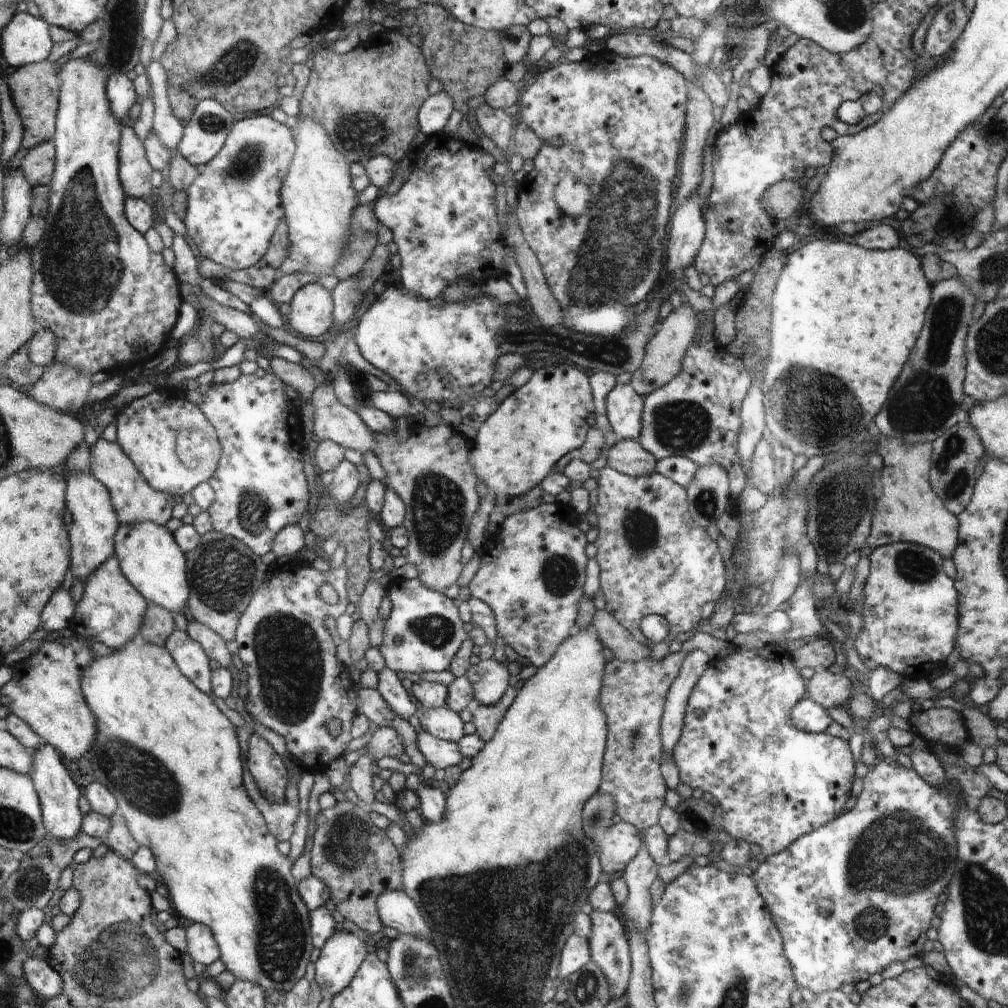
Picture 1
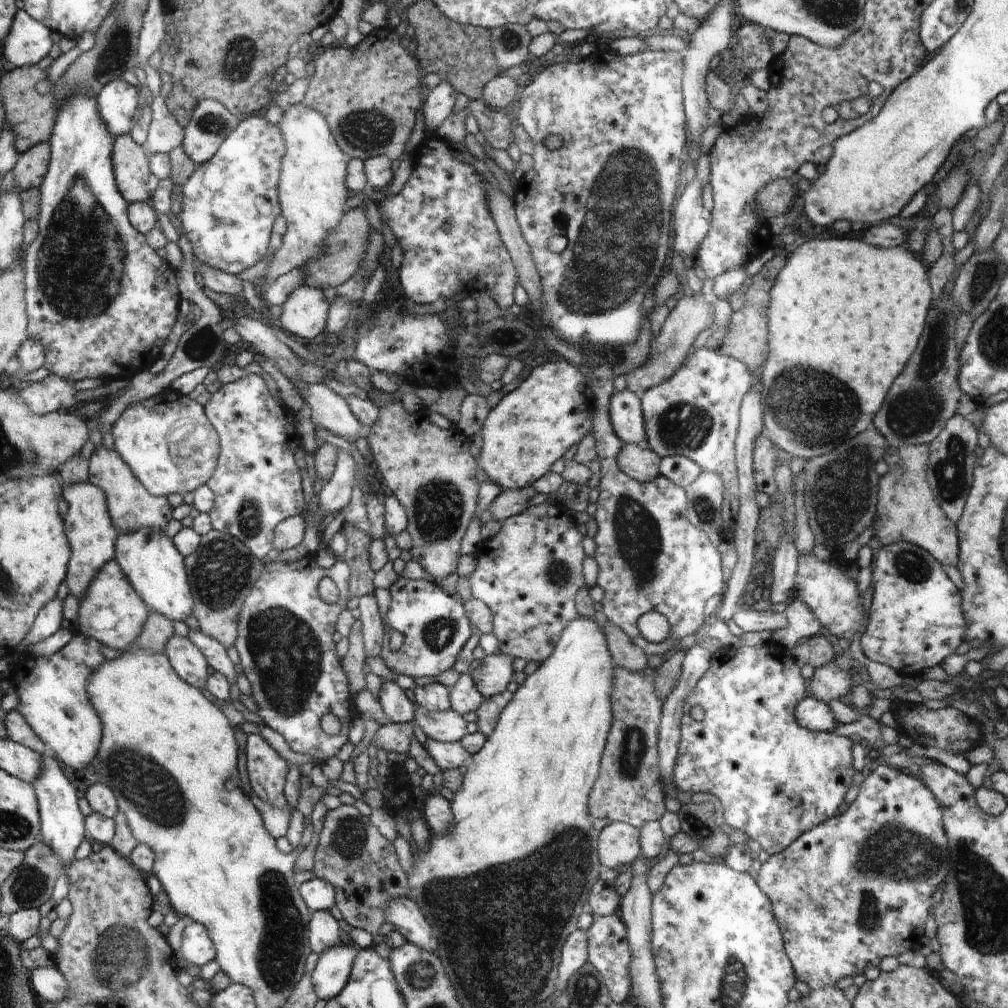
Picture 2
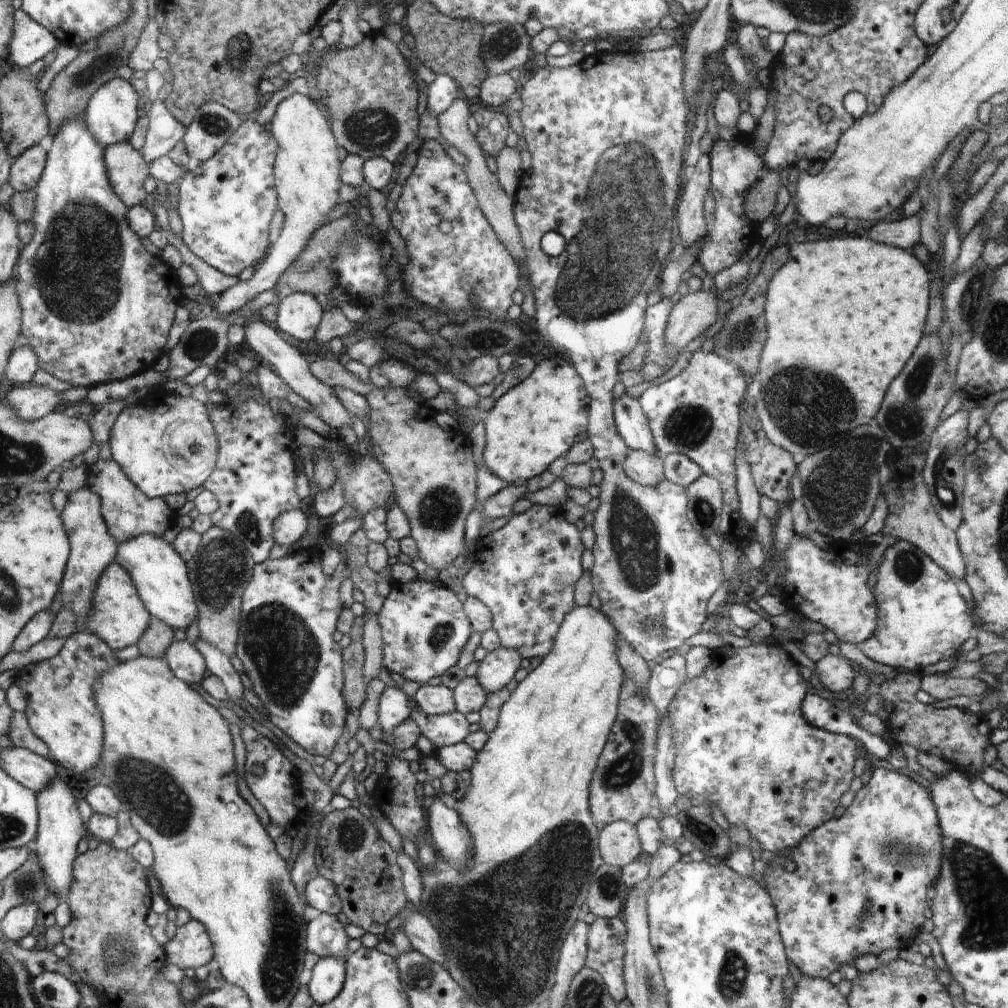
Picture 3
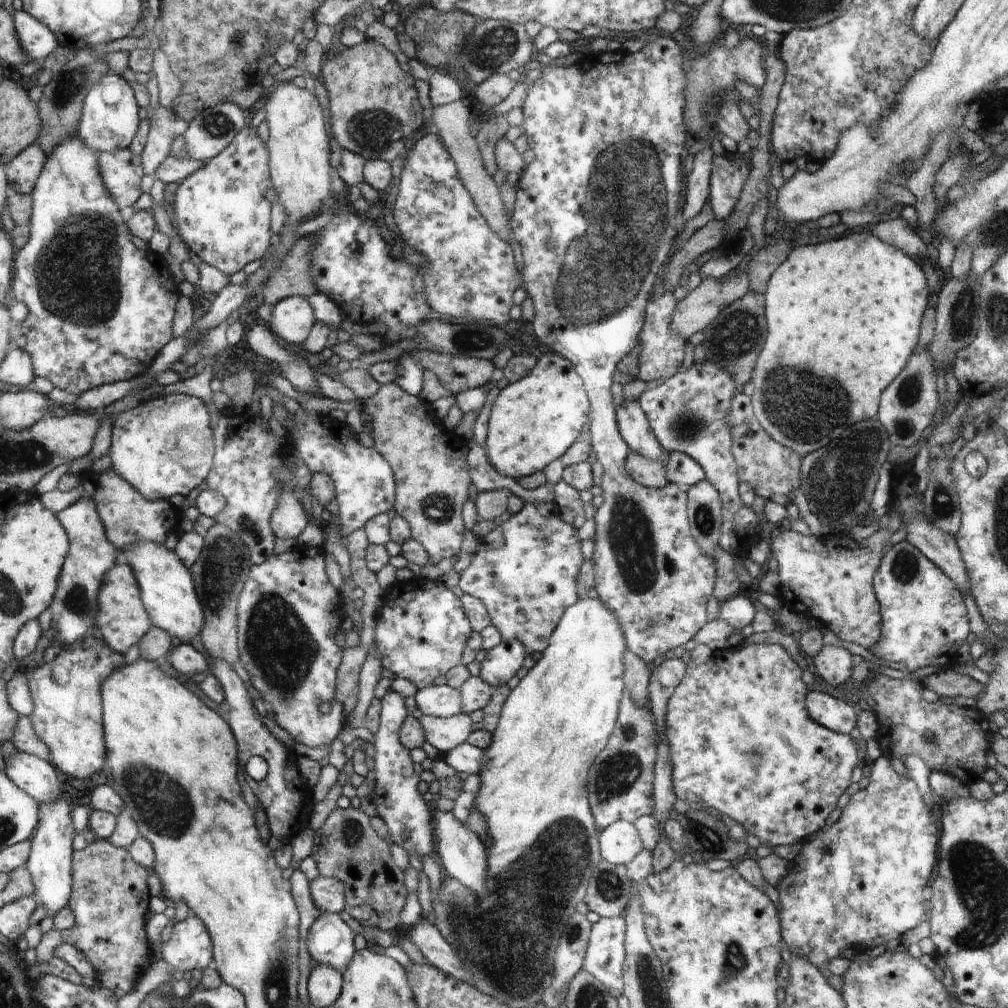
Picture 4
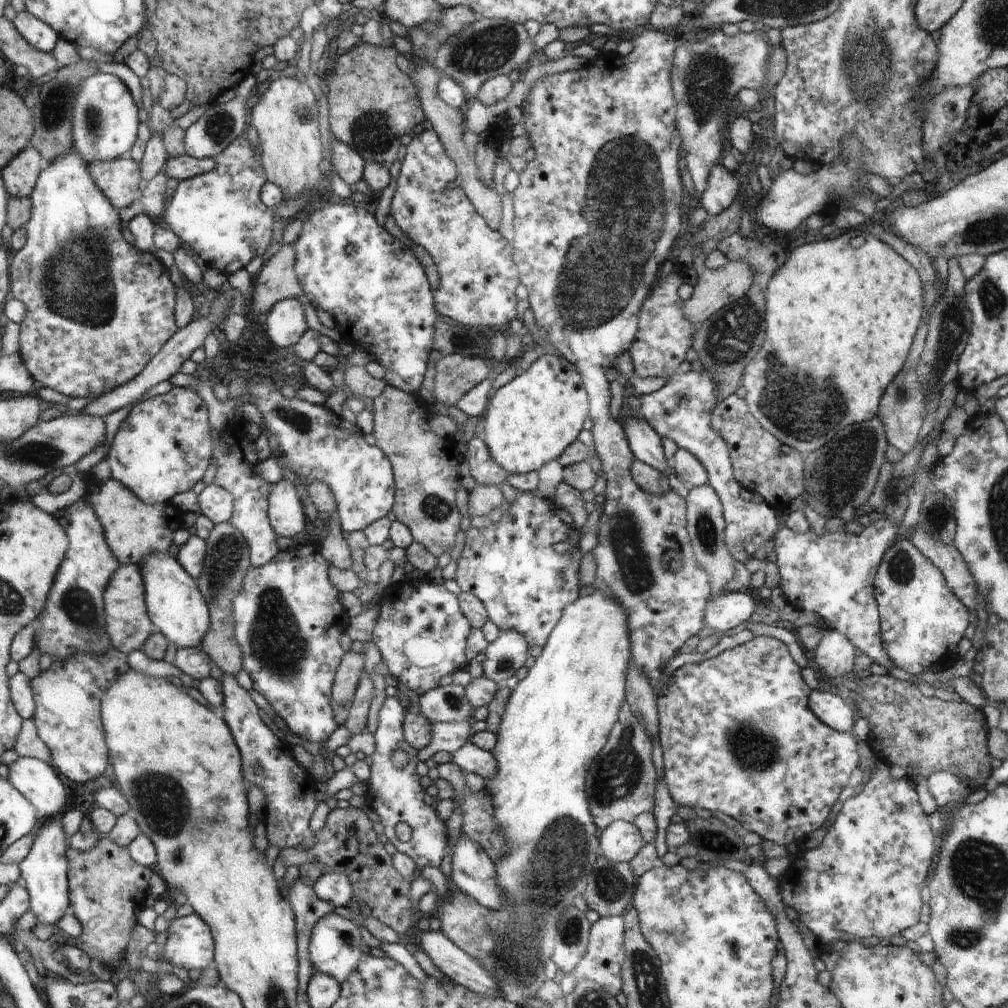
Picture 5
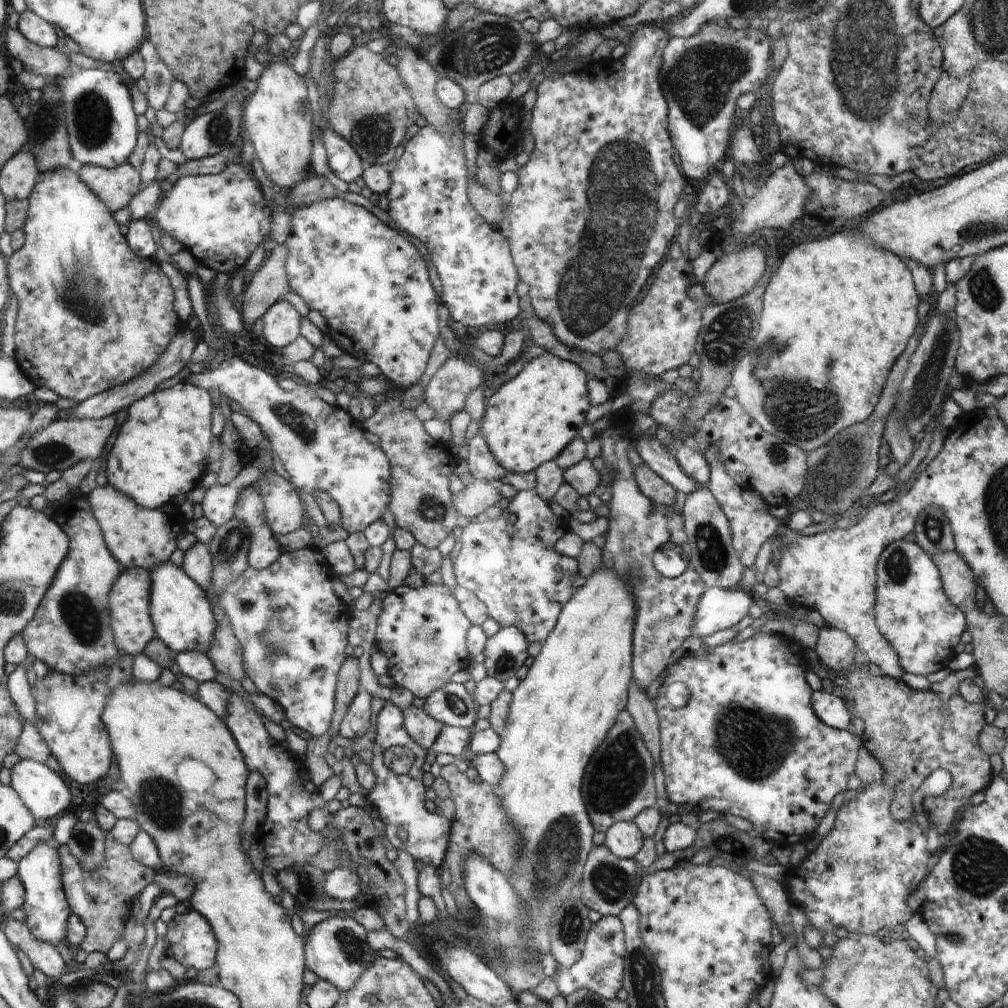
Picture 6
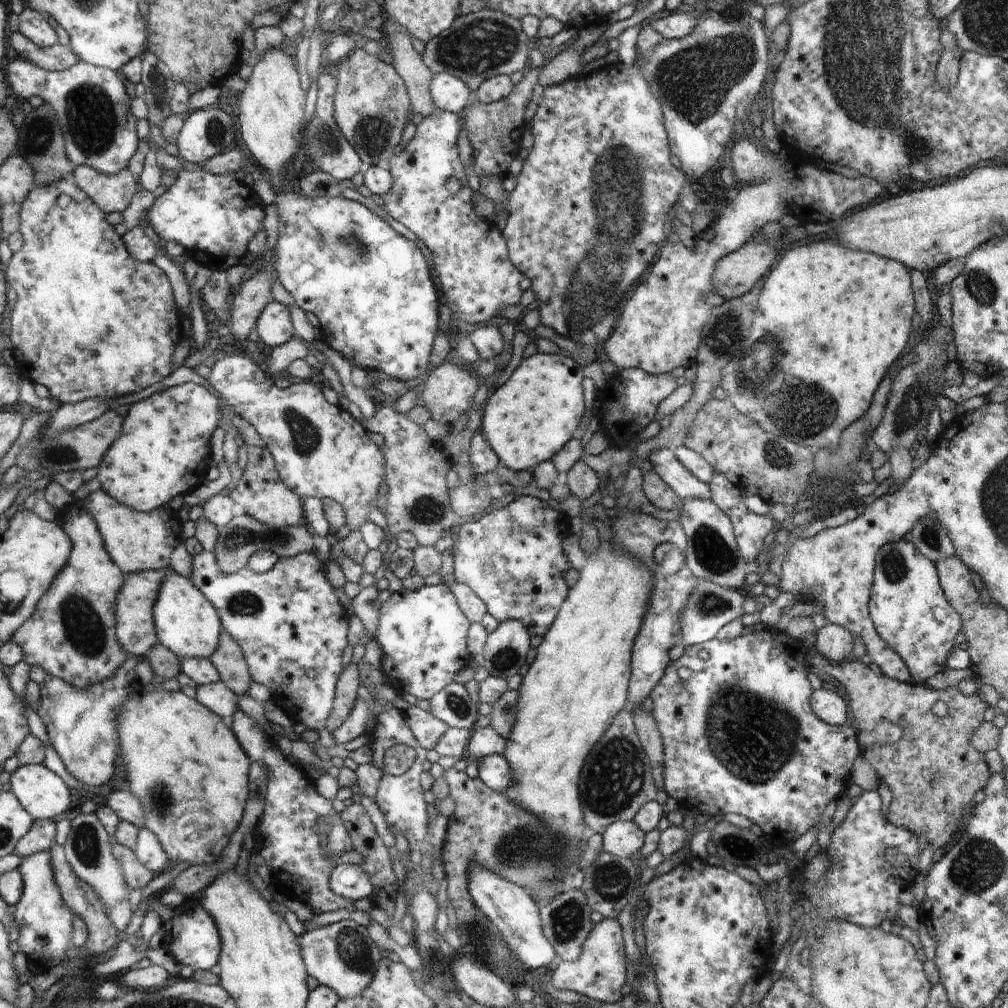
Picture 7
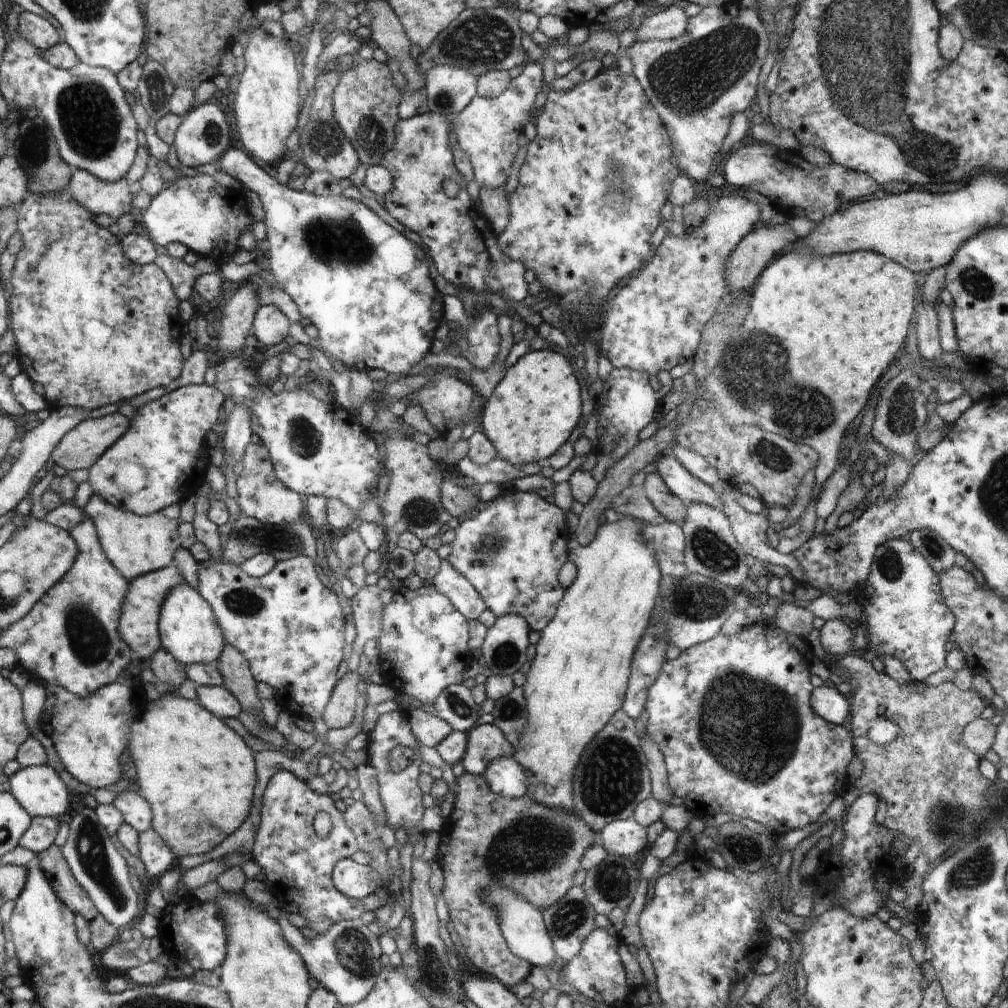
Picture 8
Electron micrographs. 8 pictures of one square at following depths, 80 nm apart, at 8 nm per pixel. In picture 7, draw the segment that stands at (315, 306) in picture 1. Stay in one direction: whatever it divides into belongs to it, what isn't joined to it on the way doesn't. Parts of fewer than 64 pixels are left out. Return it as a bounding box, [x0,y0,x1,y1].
[256,300,295,348]

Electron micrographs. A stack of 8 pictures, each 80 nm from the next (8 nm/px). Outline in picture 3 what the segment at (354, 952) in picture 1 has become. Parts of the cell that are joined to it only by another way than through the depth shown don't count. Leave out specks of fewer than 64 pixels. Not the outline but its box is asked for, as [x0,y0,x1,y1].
[305,956,346,1005]

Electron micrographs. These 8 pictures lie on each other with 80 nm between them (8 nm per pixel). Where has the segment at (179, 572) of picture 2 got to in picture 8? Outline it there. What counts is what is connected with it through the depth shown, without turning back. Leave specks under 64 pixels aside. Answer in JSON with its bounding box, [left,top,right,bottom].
[159,582,225,664]

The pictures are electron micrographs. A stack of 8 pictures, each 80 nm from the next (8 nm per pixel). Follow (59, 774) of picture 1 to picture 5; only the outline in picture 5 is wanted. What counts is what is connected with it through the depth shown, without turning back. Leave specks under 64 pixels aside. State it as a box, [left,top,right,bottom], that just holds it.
[18,813,71,926]

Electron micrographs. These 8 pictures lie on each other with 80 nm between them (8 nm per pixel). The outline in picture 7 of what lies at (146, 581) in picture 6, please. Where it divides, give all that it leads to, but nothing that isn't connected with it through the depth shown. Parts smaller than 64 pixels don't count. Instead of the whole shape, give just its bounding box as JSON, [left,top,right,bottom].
[115,569,172,658]

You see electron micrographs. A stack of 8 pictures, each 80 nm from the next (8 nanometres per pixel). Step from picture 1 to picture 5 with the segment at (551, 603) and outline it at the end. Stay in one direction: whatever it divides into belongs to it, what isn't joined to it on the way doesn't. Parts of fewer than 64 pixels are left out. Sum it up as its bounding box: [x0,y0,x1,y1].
[456,492,582,646]

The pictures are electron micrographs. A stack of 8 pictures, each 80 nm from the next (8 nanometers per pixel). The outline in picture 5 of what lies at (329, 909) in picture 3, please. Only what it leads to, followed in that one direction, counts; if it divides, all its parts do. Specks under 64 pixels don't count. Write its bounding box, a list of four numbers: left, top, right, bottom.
[313,873,352,908]

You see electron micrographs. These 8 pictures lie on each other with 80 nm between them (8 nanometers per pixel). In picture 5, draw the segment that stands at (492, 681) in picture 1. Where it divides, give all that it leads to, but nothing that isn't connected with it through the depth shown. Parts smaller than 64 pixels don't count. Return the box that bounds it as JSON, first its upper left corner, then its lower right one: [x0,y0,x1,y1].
[483,630,528,688]

